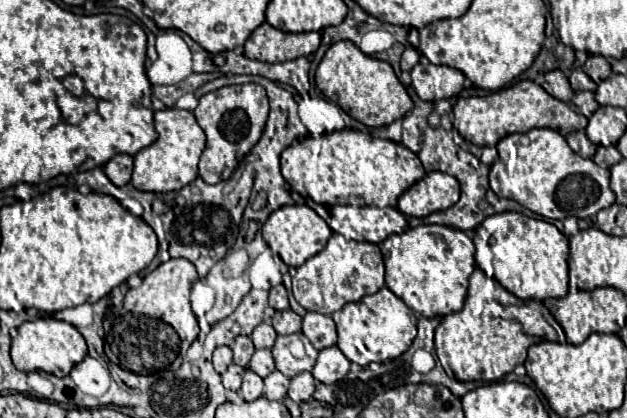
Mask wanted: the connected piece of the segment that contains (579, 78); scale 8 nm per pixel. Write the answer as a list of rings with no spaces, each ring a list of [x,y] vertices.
[[[581,68],[571,72],[569,82],[571,82],[571,88],[573,88],[575,92],[577,92],[577,90],[595,90],[595,82],[593,82]]]

